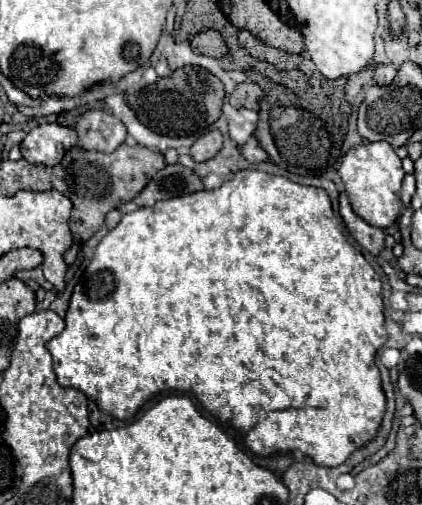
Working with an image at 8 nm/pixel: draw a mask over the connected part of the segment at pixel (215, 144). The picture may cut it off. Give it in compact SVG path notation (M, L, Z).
M215 129L205 133L193 147L191 147L191 157L195 161L209 161L211 157L215 157L219 153L219 149L223 147L223 135Z

